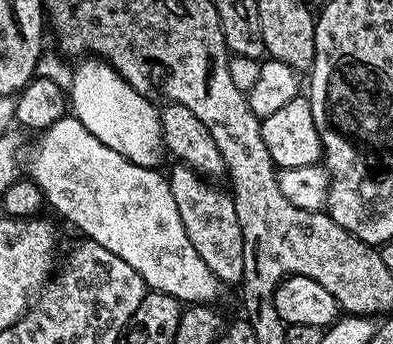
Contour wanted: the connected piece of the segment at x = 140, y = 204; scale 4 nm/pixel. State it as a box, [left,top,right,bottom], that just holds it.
[26,114,222,306]

